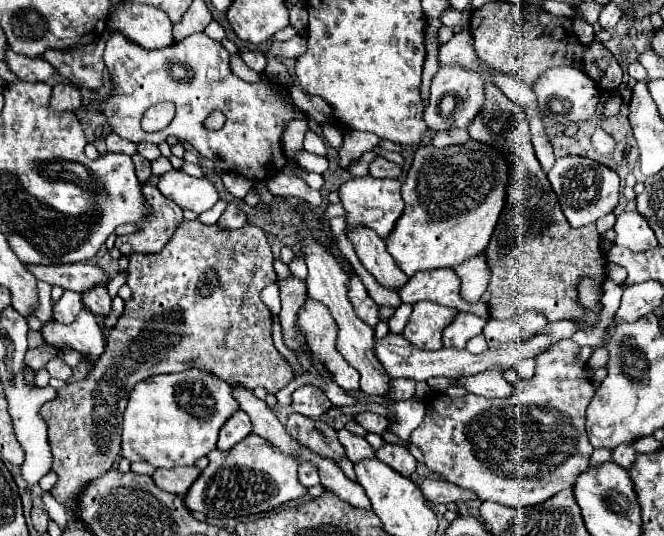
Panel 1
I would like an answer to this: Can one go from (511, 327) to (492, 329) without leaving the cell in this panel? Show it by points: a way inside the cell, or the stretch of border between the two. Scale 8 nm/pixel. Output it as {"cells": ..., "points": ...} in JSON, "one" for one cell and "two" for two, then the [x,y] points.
{"cells":"one","points":[[501,325]]}

